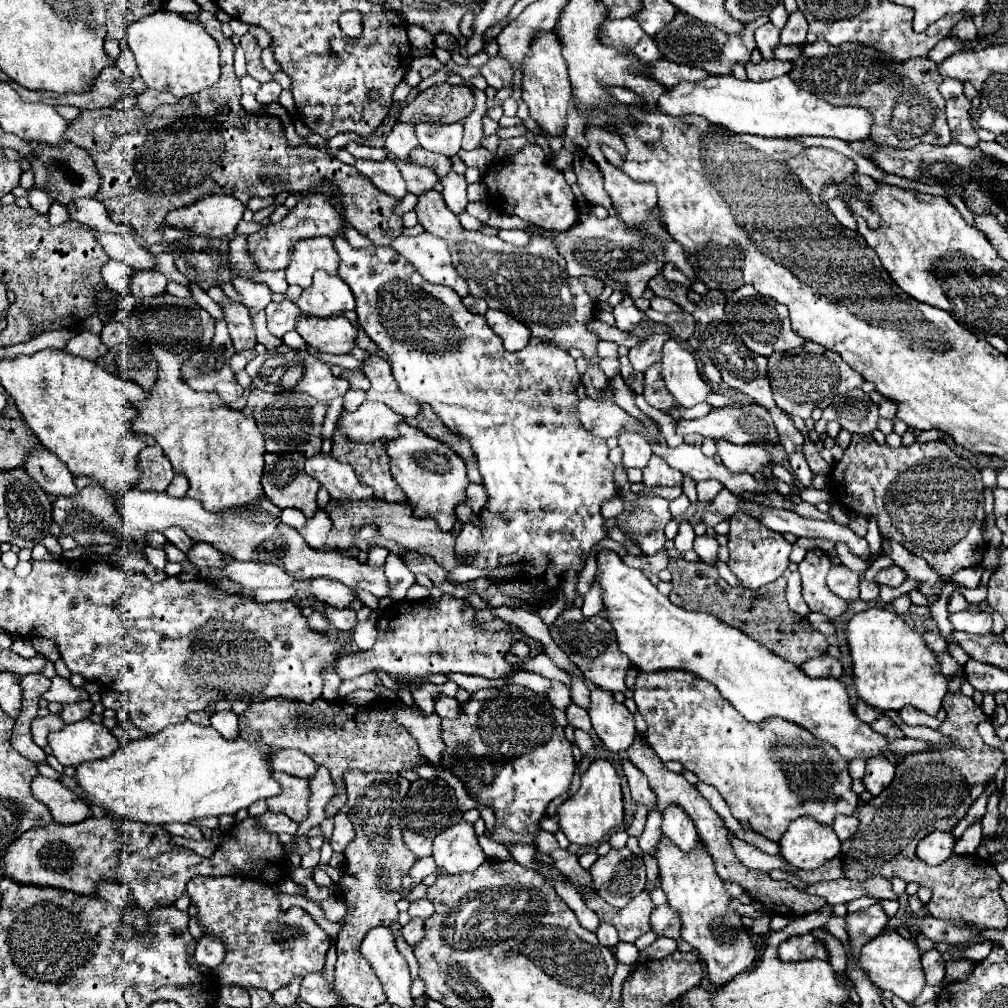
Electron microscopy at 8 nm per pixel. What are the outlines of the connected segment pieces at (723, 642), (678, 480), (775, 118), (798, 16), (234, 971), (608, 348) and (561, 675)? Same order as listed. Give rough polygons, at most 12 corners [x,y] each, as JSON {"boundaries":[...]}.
{"boundaries":[[[598,554],[620,650],[686,670],[748,720],[784,718],[846,762],[886,754],[844,682],[808,678]],[[662,458],[644,468],[646,486],[680,486],[682,472]],[[710,76],[660,96],[736,134],[868,140],[874,116],[794,78]],[[800,10],[788,16],[782,44],[804,44],[808,22]],[[238,874],[186,886],[226,944],[220,984],[276,992],[318,972],[330,936]],[[598,342],[600,358],[618,358],[618,344]],[[545,653],[528,658],[526,671],[561,681],[571,690],[569,675]]]}

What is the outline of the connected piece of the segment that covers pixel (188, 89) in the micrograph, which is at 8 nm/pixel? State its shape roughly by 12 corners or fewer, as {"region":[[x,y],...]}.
{"region":[[154,12],[128,28],[144,84],[174,96],[220,78],[200,24]]}

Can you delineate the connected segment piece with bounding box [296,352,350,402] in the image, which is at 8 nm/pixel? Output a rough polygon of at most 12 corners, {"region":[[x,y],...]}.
{"region":[[304,352],[296,390],[330,402],[344,396],[348,380]]}

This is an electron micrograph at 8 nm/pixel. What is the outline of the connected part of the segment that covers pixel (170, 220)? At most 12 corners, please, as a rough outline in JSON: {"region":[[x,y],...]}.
{"region":[[208,194],[168,212],[166,224],[192,236],[228,240],[246,206]]}

